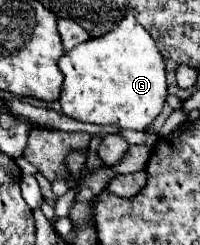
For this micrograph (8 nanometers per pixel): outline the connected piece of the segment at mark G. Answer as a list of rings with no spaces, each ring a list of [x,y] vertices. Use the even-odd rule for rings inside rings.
[[[132,17],[120,21],[108,35],[94,37],[64,53],[58,67],[64,75],[62,113],[76,121],[146,131],[166,103],[168,83],[162,55],[150,33]]]

